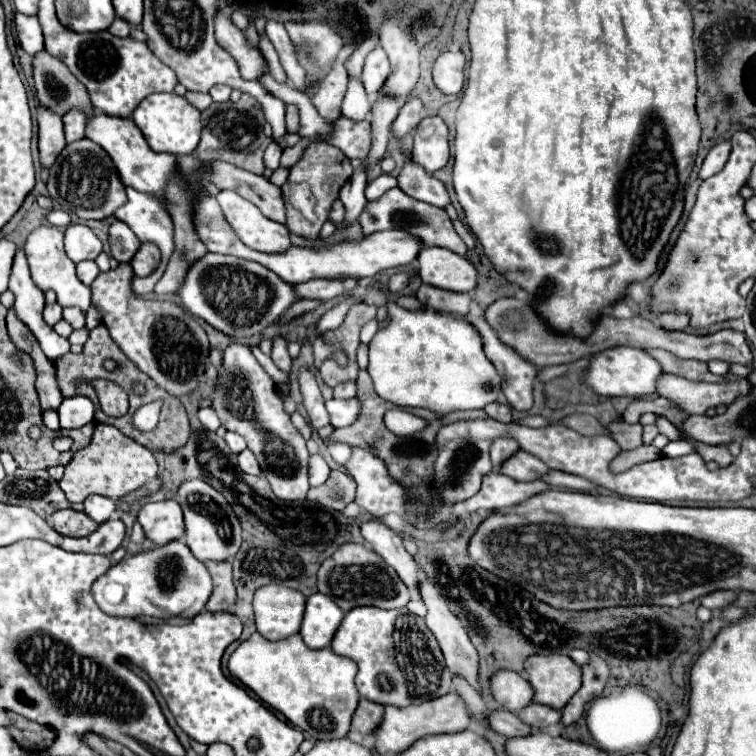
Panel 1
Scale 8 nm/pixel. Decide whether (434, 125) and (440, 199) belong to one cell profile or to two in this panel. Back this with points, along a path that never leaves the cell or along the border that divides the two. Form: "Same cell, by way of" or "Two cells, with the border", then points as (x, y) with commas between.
Two cells, with the border (409, 151), (413, 154), (413, 159), (420, 166), (423, 166), (430, 174), (433, 174)

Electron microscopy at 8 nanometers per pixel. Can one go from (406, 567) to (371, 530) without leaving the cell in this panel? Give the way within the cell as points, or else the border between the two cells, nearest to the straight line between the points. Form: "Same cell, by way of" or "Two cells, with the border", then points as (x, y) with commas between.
Same cell, by way of (390, 547)

